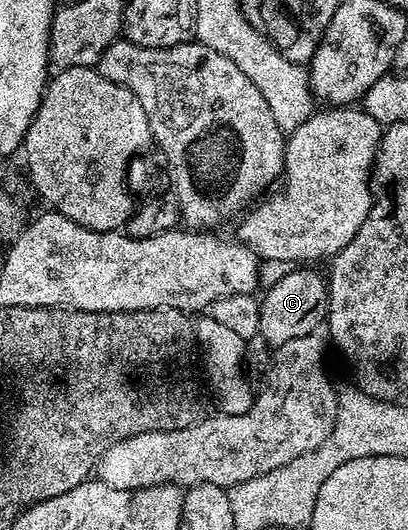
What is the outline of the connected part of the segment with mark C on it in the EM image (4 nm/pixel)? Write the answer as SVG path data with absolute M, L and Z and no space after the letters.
M296 266L280 276L260 300L260 337L269 346L291 342L293 338L311 336L325 323L328 315L328 283L312 266Z

